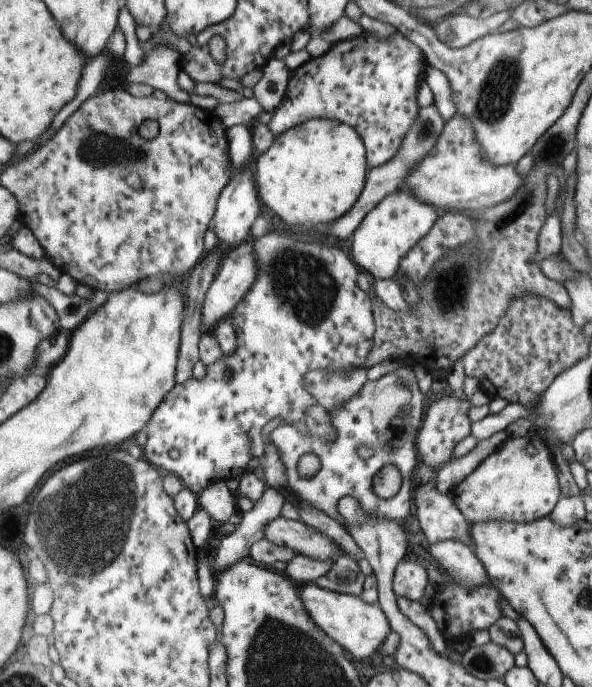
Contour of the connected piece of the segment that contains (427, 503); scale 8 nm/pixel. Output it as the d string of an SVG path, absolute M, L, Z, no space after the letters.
M428 482L416 490L414 506L420 530L430 545L443 541L461 541L475 551L471 523L450 494L443 494L436 485Z

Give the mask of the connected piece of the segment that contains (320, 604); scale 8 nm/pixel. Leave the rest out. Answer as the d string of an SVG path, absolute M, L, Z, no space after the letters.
M317 582L299 586L305 608L323 632L336 640L355 660L371 658L382 648L387 636L393 631L390 620L379 604L369 604L363 597L356 597L320 587Z

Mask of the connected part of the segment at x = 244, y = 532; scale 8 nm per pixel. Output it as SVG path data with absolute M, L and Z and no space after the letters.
M267 486L262 498L254 503L250 511L241 515L238 529L222 538L214 558L219 573L236 562L250 559L250 548L266 538L267 525L280 517L285 501L280 490Z

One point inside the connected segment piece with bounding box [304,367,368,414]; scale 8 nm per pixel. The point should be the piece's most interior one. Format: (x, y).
(332, 390)

